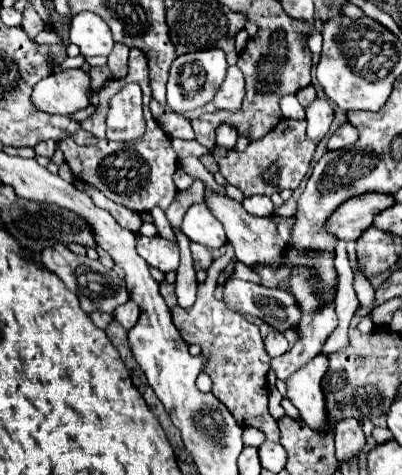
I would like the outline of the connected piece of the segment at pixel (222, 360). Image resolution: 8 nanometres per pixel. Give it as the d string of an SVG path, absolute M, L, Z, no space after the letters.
M226 244L226 253L218 257L212 267L208 269L208 277L202 285L198 285L198 297L196 303L190 309L172 307L172 319L178 327L180 335L188 343L198 343L202 347L202 353L206 355L204 371L212 377L212 393L218 397L228 411L234 415L234 419L242 427L256 427L266 435L266 441L280 441L280 429L278 421L268 413L268 369L270 369L270 357L264 351L264 339L254 323L250 323L244 315L230 311L222 301L214 297L216 281L220 277L220 271L232 263L235 257L230 245Z

